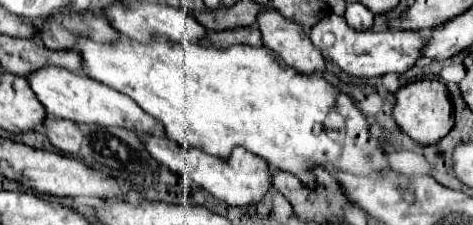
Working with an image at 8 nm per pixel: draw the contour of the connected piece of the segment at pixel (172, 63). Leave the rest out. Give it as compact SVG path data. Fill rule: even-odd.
M121 36L115 44L79 40L79 54L83 56L81 74L133 98L147 114L163 122L171 140L177 140L183 146L199 148L221 160L227 160L233 148L243 146L245 150L265 158L273 170L297 176L307 188L317 186L315 174L311 172L315 166L323 166L327 170L339 168L341 172L357 176L375 176L391 170L383 140L371 134L371 122L357 108L351 96L329 84L323 74L299 74L277 60L275 52L269 52L265 46L253 48L237 44L219 50L201 44L171 44L165 40L139 44Z

